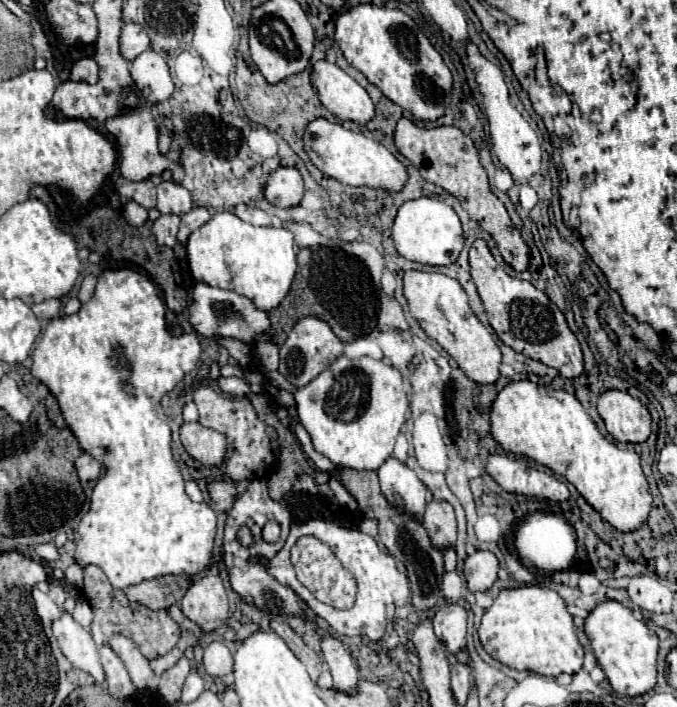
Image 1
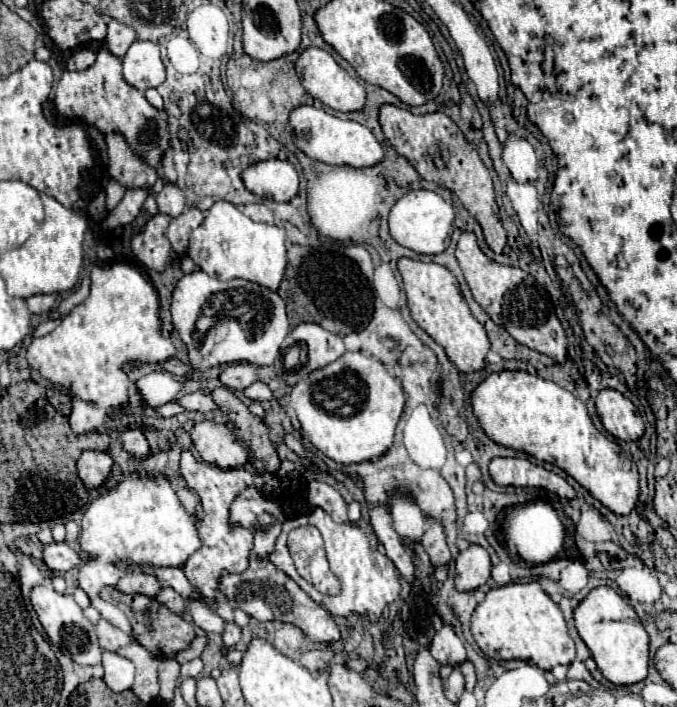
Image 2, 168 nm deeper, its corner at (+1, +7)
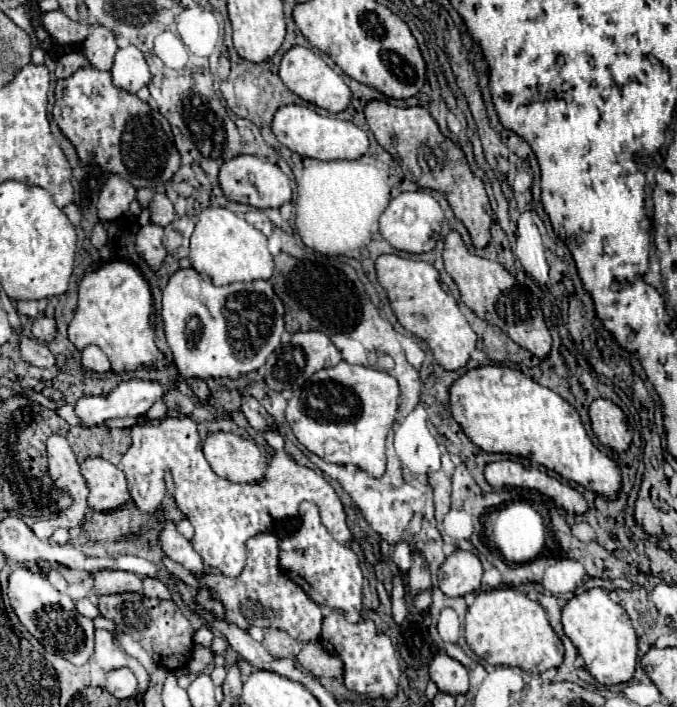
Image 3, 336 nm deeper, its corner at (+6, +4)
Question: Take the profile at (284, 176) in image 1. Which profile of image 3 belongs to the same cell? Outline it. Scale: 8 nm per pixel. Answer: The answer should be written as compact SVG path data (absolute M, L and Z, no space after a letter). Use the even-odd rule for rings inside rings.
M240 155L226 161L220 171L220 185L228 199L238 203L248 203L258 209L282 207L292 197L292 185L290 179L284 175L284 171L276 163L270 163L254 155Z

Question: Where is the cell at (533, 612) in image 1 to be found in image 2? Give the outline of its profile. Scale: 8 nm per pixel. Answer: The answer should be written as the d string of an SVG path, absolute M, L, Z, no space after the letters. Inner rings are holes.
M539 582L507 584L487 592L471 616L471 634L483 654L495 660L525 660L541 670L575 660L575 644L559 606L543 592Z

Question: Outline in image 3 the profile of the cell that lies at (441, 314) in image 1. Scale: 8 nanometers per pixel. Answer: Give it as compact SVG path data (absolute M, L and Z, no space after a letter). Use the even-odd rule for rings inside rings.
M398 255L378 257L376 271L378 271L378 281L386 289L400 325L404 325L412 335L424 339L432 349L436 361L444 369L456 371L466 367L478 337L474 335L462 311L458 309L456 299L440 285L438 271L426 261L402 259Z

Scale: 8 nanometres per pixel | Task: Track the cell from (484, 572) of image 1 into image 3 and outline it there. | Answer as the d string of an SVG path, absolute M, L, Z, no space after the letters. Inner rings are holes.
M456 549L440 567L440 589L448 597L480 591L482 563L472 551Z

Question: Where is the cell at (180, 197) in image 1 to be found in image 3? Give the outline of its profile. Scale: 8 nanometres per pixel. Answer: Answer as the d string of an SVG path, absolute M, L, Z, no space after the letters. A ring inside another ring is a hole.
M156 193L154 199L150 201L150 221L152 223L158 223L162 227L166 227L168 223L172 223L176 219L176 211L174 211L174 205L172 201L166 197L166 193Z

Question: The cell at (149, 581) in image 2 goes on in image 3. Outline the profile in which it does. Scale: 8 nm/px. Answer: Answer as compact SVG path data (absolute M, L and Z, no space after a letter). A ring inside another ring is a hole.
M100 571L94 575L94 589L100 595L114 595L114 593L142 593L142 579L134 573L126 571Z

